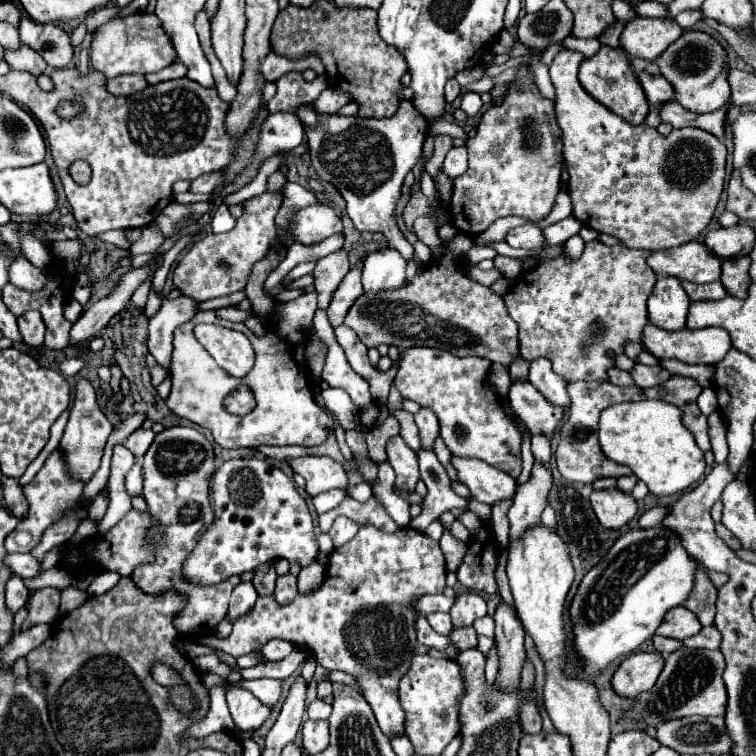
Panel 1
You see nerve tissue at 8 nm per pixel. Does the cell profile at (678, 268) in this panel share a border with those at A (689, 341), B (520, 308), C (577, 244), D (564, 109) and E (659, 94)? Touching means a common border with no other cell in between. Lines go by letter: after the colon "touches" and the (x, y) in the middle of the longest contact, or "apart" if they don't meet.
A: apart
B: touches (650, 266)
C: apart
D: touches (672, 247)
E: apart

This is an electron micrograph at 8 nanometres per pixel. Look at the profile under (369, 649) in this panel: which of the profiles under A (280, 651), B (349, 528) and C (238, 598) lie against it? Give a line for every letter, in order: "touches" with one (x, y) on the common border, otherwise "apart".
A: touches (279, 638)
B: touches (348, 540)
C: touches (249, 613)

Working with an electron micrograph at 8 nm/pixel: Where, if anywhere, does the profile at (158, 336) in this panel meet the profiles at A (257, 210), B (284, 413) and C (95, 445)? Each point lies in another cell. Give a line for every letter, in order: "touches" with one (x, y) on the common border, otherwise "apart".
A: touches (190, 298)
B: touches (171, 353)
C: apart

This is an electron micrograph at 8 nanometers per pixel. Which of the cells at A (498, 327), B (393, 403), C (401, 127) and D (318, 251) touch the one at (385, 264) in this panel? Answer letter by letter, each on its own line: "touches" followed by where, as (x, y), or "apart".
A: touches (386, 291)
B: apart
C: touches (398, 253)
D: apart

